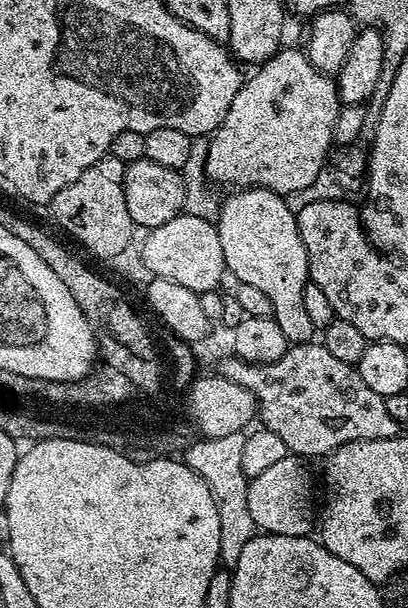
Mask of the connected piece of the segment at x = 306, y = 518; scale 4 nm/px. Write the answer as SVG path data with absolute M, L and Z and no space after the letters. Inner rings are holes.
M288 454L260 475L250 478L247 506L260 532L277 535L308 536L313 525L313 489L311 475L302 458Z

